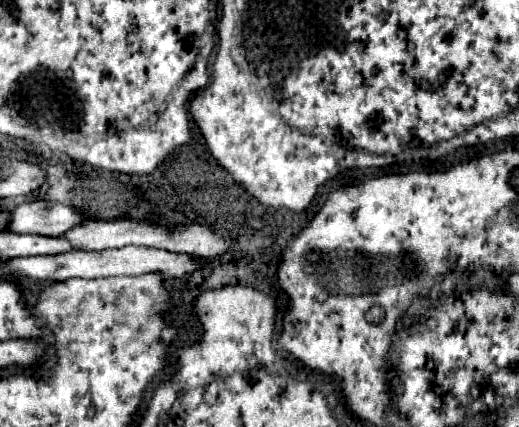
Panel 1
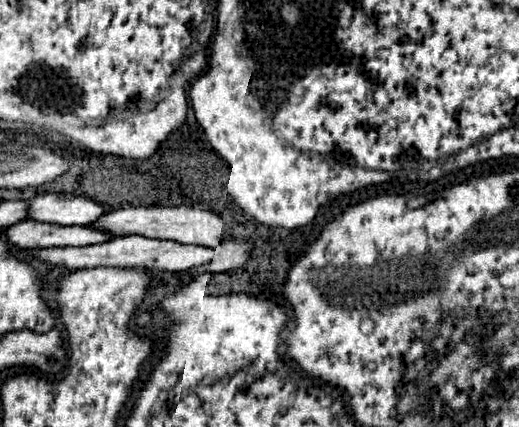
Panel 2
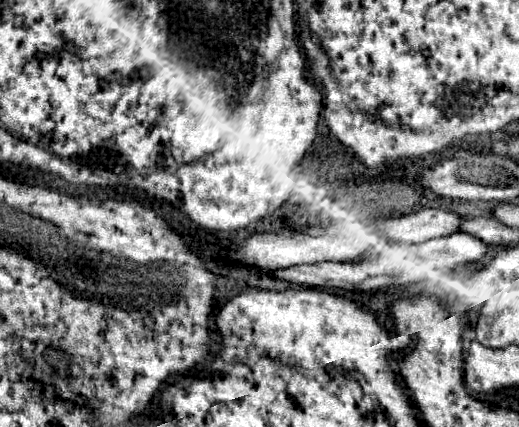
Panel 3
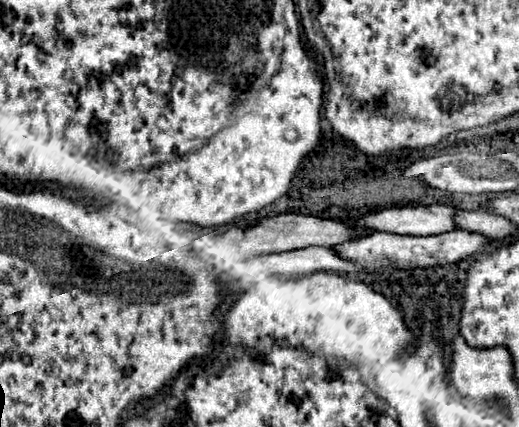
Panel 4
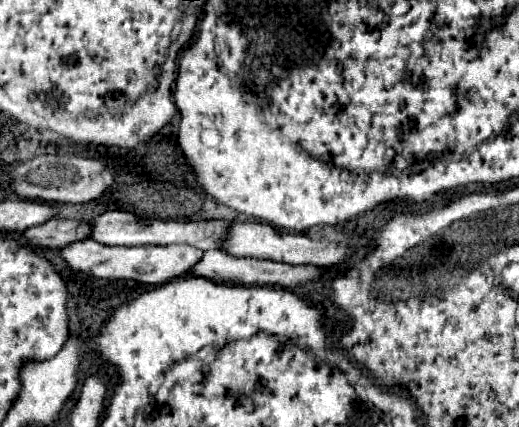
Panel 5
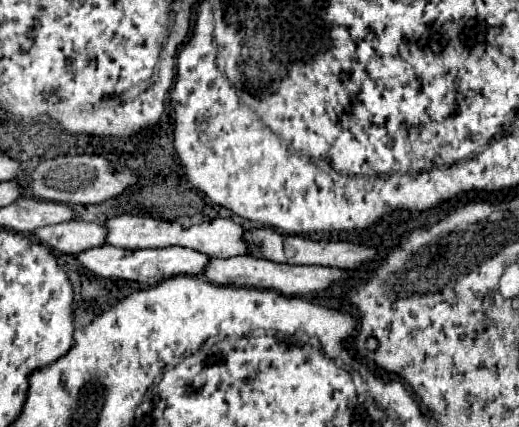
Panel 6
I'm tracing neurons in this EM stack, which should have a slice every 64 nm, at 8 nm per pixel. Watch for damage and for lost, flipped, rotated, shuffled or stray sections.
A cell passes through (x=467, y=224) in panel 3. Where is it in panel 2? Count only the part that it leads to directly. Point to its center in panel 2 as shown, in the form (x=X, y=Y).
(x=4, y=216)

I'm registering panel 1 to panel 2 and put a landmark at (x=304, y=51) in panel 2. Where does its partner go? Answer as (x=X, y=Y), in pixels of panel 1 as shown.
(x=307, y=39)

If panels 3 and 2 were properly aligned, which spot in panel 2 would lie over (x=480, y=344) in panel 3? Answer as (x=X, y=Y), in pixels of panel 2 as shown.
(x=55, y=333)

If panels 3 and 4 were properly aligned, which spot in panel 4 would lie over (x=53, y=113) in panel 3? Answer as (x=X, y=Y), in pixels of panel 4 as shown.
(x=40, y=104)

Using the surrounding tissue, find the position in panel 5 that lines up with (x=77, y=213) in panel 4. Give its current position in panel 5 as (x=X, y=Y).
(x=438, y=207)

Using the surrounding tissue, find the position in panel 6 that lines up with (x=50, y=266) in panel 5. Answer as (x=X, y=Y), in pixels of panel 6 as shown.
(x=50, y=266)

